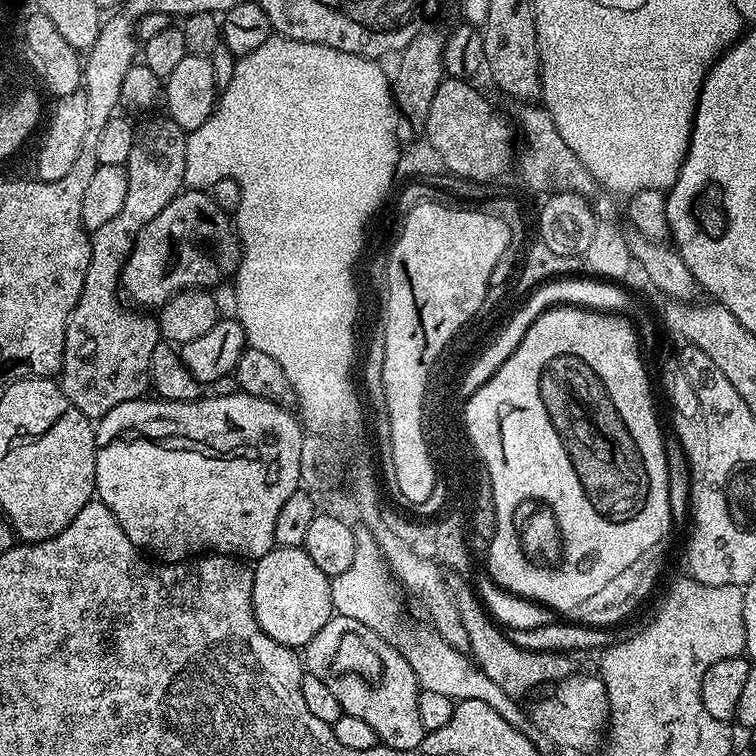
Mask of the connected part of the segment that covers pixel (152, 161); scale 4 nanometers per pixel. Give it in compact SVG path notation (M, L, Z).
M167 114L156 116L153 120L144 120L135 125L134 146L130 150L130 158L127 162L128 185L126 186L126 203L122 210L118 210L115 218L110 218L102 226L98 226L96 232L91 233L92 249L90 250L90 266L86 270L86 282L82 286L82 294L66 322L66 334L64 335L64 357L60 363L58 383L60 389L82 410L82 414L89 420L99 421L114 406L122 406L122 402L141 399L149 391L148 371L150 370L150 354L154 354L154 346L161 343L159 323L152 320L151 315L131 307L123 308L116 292L120 288L120 272L128 256L132 253L132 247L136 241L136 235L144 229L151 220L158 218L162 210L184 188L184 171L186 170L186 142L188 137L183 128L174 122Z

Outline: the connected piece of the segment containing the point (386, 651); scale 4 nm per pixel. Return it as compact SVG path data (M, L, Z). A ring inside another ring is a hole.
M333 615L303 649L302 660L307 671L330 686L345 716L362 718L383 747L415 753L425 734L422 722L418 722L421 686L404 655L388 638L358 622L358 618Z

